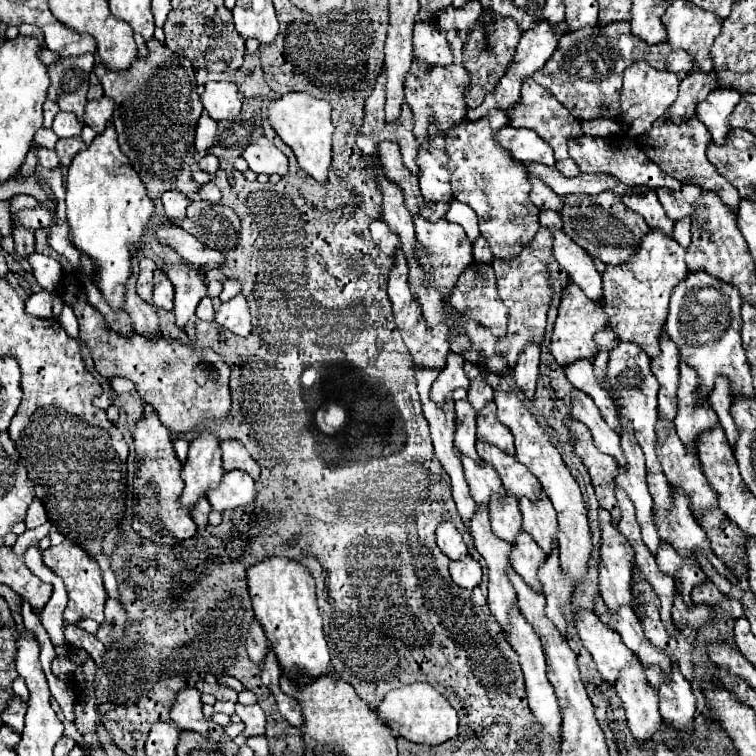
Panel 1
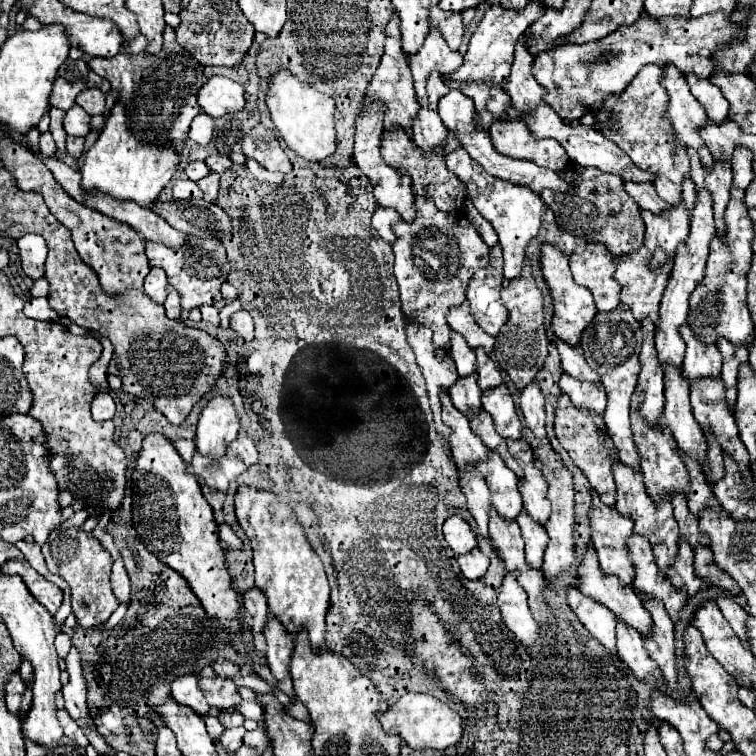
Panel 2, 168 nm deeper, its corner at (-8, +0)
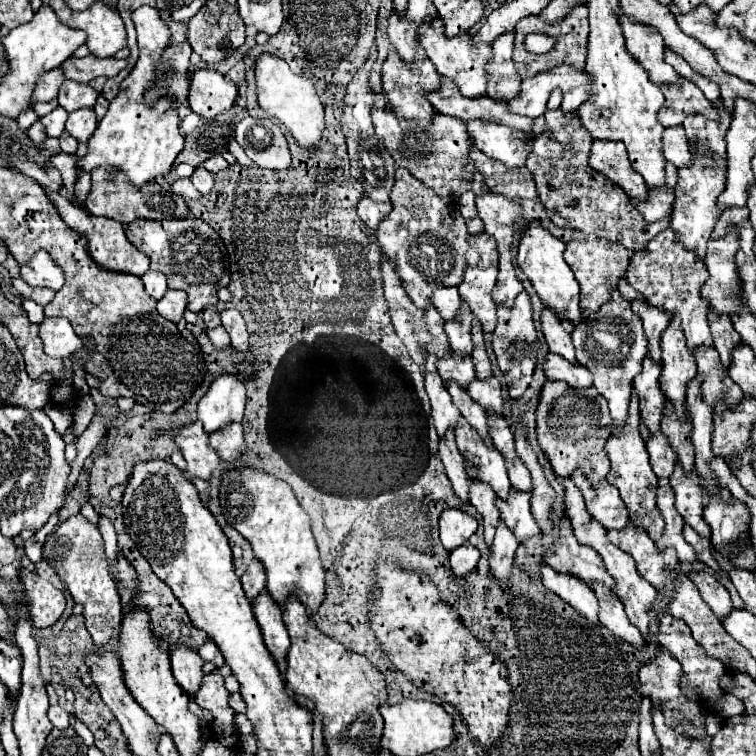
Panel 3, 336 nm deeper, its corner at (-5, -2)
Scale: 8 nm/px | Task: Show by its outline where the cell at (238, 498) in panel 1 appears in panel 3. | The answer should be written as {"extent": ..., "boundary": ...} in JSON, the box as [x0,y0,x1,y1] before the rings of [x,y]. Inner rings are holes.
{"extent":[176,423,222,481],"boundary":[[[192,423],[188,427],[182,427],[178,431],[176,443],[188,461],[186,477],[194,479],[200,477],[204,481],[210,481],[212,473],[222,467],[222,457],[208,445],[208,435],[202,429],[202,423]]]}

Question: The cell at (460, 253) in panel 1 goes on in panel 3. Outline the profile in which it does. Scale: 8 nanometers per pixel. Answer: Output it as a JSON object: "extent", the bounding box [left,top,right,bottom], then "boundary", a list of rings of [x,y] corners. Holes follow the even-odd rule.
{"extent":[376,169,480,307],"boundary":[[[406,169],[396,171],[396,183],[392,187],[390,201],[392,201],[392,211],[376,231],[378,243],[382,247],[382,253],[396,263],[396,273],[402,281],[402,287],[408,293],[408,297],[412,299],[412,303],[416,307],[430,307],[432,291],[436,291],[438,287],[458,287],[466,267],[472,267],[472,263],[478,263],[480,255],[468,243],[470,233],[468,233],[468,227],[466,227],[460,211],[456,207],[446,205],[432,189],[428,189],[424,183],[420,183],[416,177],[412,177],[410,171],[406,171]]]}

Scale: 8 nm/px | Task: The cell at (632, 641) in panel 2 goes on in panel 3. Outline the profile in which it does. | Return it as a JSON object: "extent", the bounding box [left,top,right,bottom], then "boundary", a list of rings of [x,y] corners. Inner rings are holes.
{"extent":[592,583,646,651],"boundary":[[[594,583],[592,589],[594,589],[598,603],[600,603],[600,623],[608,631],[612,631],[618,639],[632,643],[634,649],[642,651],[646,647],[646,643],[644,643],[640,631],[628,621],[626,611],[622,607],[622,601],[610,589],[602,587],[602,583]]]}

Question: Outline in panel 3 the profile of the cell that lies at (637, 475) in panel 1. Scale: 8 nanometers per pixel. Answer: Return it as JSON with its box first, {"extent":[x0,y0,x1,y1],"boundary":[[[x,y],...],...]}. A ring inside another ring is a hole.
{"extent":[572,291,648,435],"boundary":[[[612,291],[612,301],[602,305],[598,313],[582,319],[582,323],[574,327],[572,337],[582,337],[574,343],[576,359],[594,375],[594,387],[606,397],[612,417],[610,431],[616,435],[618,431],[622,431],[622,423],[626,423],[632,379],[642,369],[642,359],[646,357],[648,341],[644,337],[642,321],[632,313],[630,303],[618,291]]]}

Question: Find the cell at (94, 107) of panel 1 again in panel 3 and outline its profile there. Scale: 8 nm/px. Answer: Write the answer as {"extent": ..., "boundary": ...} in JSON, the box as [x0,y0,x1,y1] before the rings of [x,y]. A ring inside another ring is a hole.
{"extent":[58,81,98,113],"boundary":[[[66,81],[58,93],[58,105],[64,107],[68,113],[76,109],[92,109],[96,99],[98,91],[94,91],[90,85],[76,81]]]}

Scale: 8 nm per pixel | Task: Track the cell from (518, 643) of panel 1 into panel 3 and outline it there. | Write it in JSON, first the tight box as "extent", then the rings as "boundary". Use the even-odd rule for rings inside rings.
{"extent":[490,523,518,589],"boundary":[[[500,523],[496,529],[494,543],[490,547],[490,569],[496,581],[506,589],[510,587],[510,575],[512,575],[512,565],[514,565],[514,551],[518,547],[518,541],[514,539],[512,531],[506,527],[506,523]]]}

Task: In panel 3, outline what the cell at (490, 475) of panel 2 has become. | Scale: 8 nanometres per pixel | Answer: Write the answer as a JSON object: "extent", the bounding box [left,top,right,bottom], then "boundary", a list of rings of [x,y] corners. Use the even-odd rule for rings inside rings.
{"extent":[456,419,512,499],"boundary":[[[464,419],[456,429],[456,445],[464,457],[468,475],[490,485],[500,499],[506,499],[512,487],[500,451],[496,447],[486,447],[478,431],[474,431]]]}

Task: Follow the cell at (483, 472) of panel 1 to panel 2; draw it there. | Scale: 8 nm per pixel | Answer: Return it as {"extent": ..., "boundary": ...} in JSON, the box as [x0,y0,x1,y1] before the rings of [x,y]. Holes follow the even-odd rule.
{"extent":[441,391,487,469],"boundary":[[[447,391],[441,393],[441,419],[451,429],[449,447],[459,469],[465,469],[467,465],[475,467],[477,461],[483,461],[487,457],[487,447],[469,427],[469,419],[451,403]]]}

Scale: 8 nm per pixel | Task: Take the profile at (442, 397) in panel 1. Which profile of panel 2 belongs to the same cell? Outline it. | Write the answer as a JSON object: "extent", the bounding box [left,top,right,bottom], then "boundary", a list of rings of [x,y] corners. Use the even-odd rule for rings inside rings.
{"extent":[451,331,475,377],"boundary":[[[457,331],[451,333],[451,357],[455,359],[457,373],[461,377],[475,371],[475,351],[467,345],[467,341]]]}

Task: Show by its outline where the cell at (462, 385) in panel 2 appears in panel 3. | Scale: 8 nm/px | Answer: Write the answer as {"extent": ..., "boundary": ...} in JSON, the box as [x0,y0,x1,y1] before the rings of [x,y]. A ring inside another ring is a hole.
{"extent":[436,353,476,389],"boundary":[[[452,353],[448,359],[440,359],[436,365],[438,365],[438,375],[442,377],[444,383],[456,381],[462,389],[468,389],[468,383],[476,377],[474,363],[470,357],[460,357]]]}

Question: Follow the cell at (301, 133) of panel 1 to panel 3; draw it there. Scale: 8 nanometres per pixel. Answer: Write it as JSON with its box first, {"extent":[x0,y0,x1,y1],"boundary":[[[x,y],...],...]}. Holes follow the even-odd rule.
{"extent":[256,53,324,149],"boundary":[[[264,53],[256,61],[256,85],[258,85],[258,105],[270,117],[276,117],[292,133],[292,137],[300,147],[304,149],[318,147],[324,131],[324,107],[316,93],[314,83],[292,73],[282,59]]]}

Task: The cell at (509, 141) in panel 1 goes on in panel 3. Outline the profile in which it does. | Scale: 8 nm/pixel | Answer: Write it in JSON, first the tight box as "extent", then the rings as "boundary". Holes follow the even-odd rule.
{"extent":[468,121,532,167],"boundary":[[[470,121],[468,133],[474,137],[474,145],[488,157],[502,161],[506,167],[522,167],[526,163],[526,157],[532,147],[532,139],[514,133],[510,127],[498,125],[498,123],[486,123],[486,121]]]}

